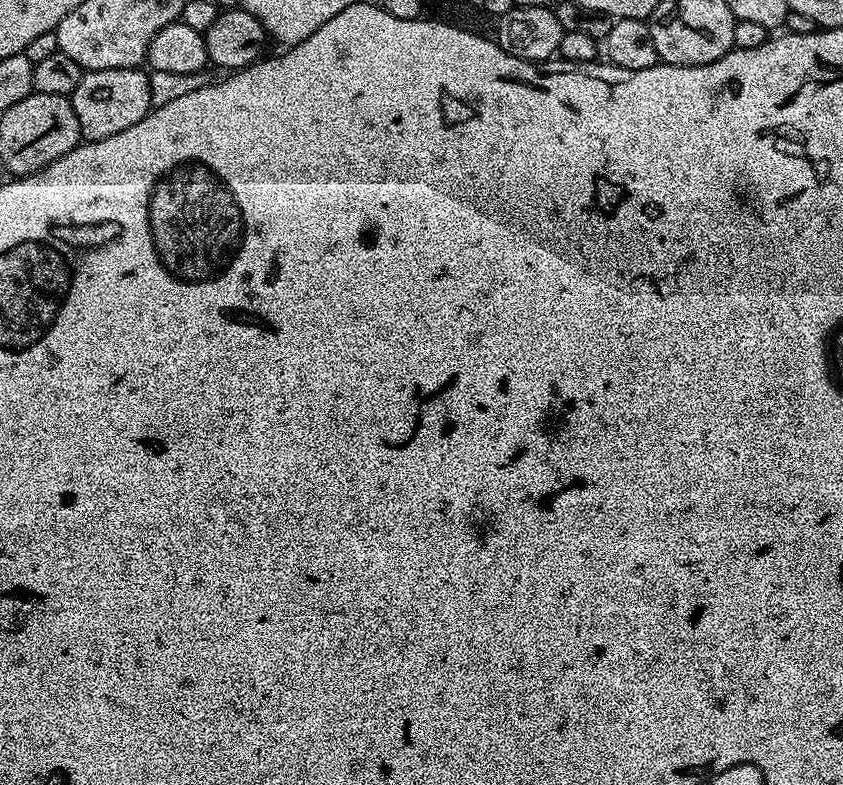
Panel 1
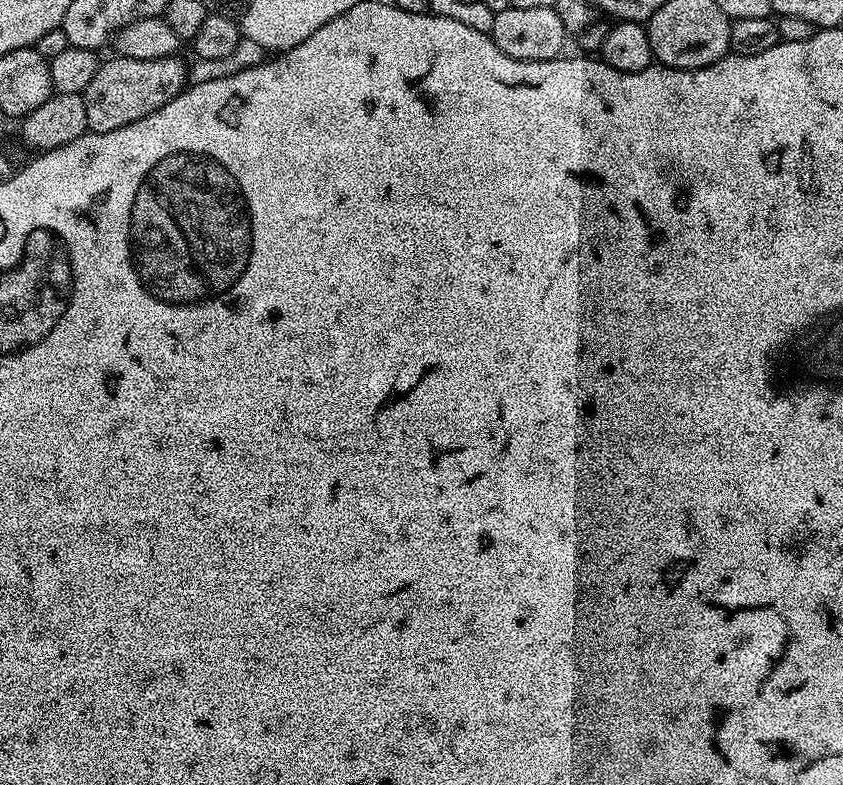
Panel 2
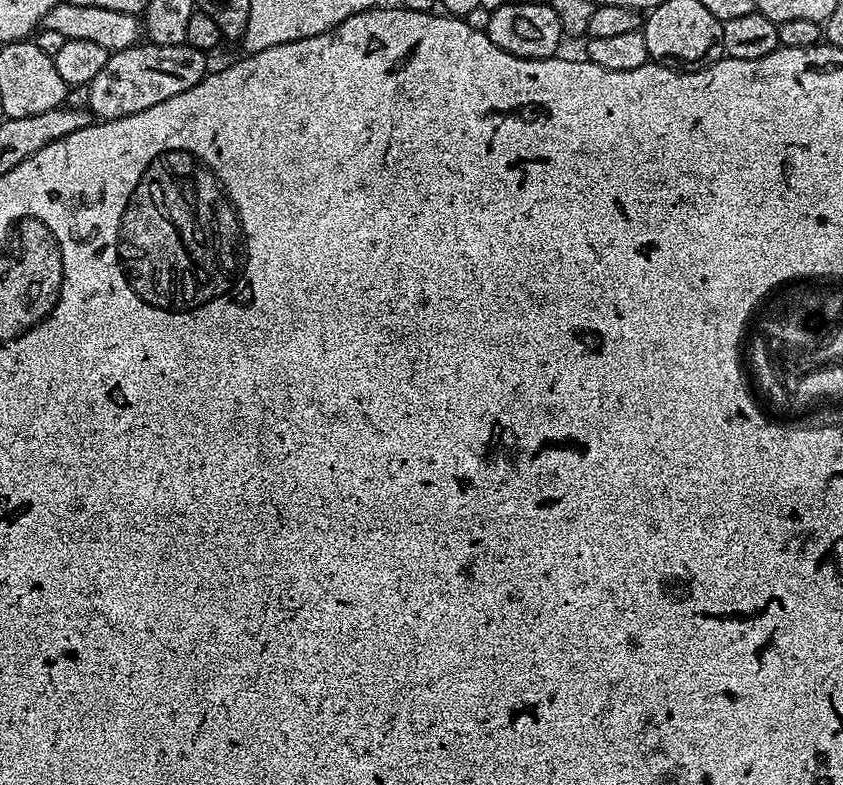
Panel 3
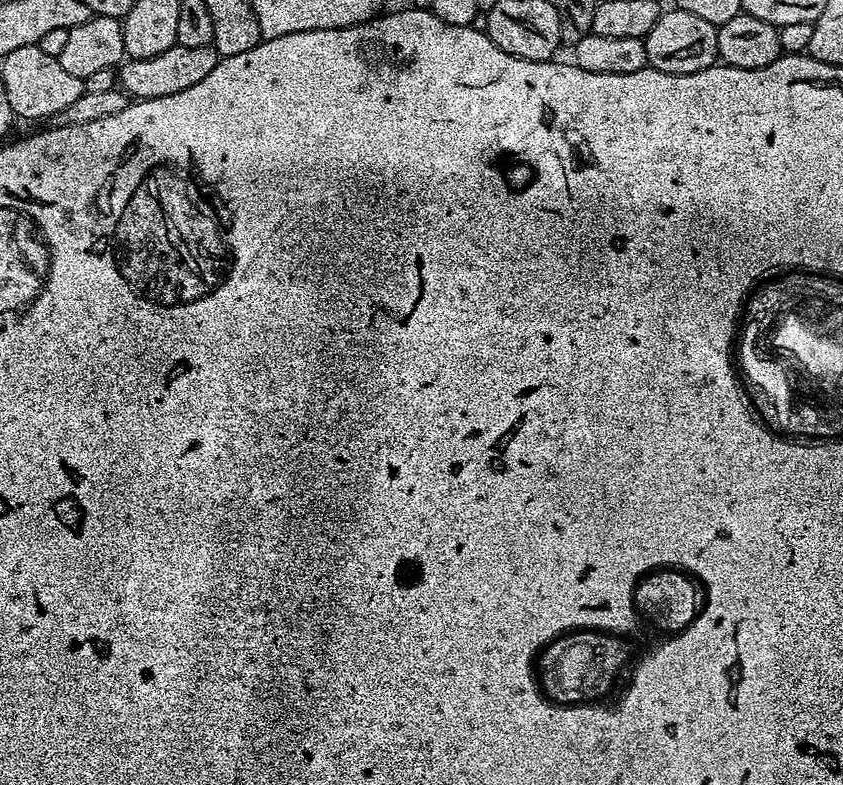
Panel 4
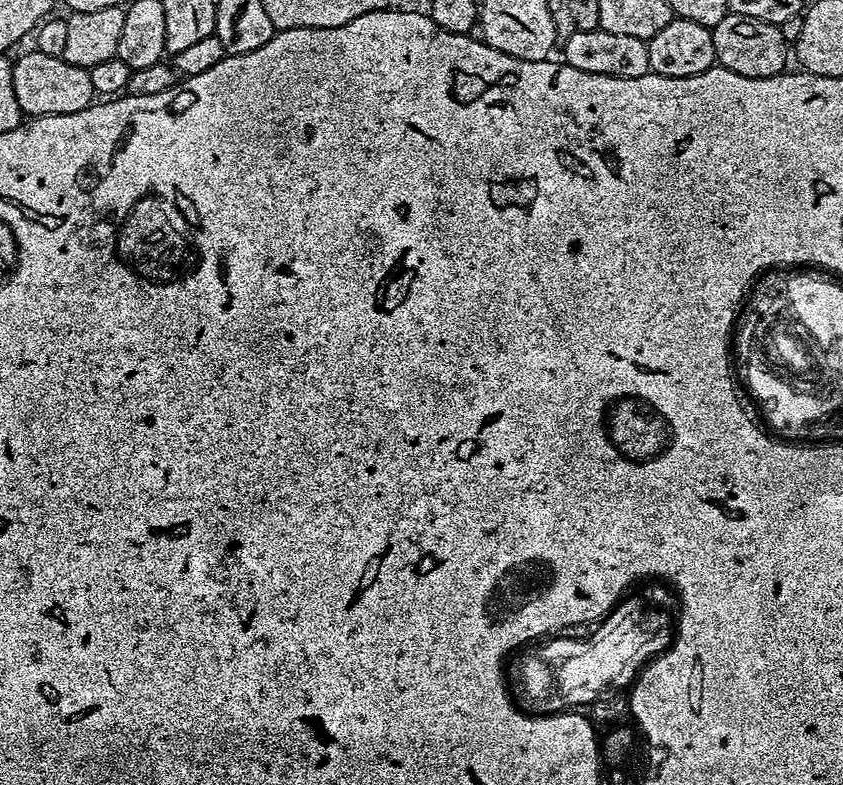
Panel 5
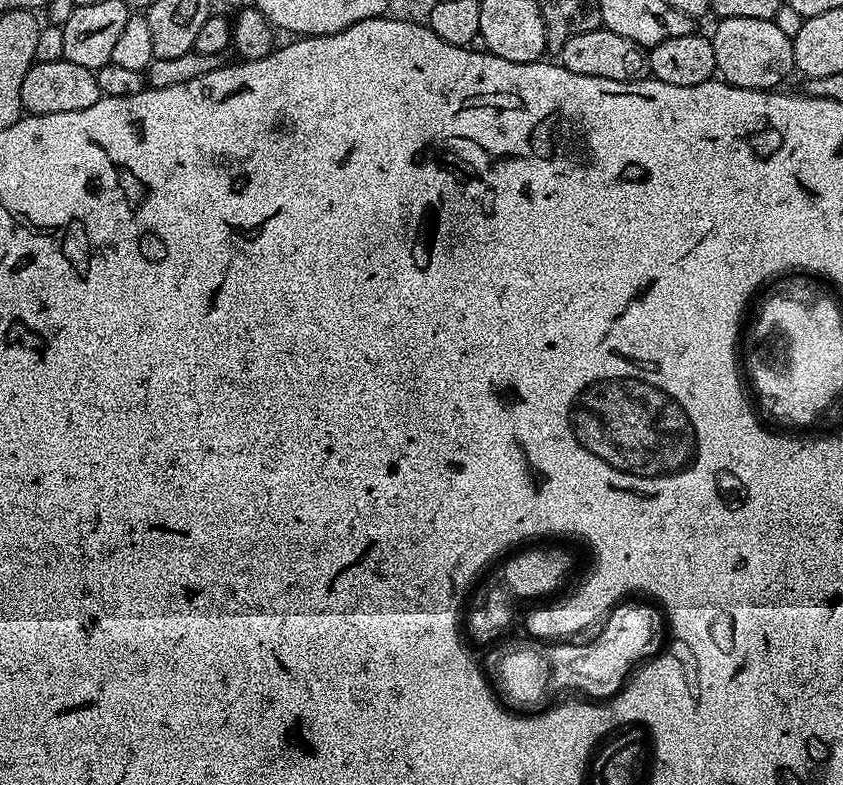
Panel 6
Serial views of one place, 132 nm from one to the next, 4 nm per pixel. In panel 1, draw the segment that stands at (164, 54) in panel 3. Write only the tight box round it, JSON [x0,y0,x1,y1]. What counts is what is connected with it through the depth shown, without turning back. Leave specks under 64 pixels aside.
[70,67,153,141]

